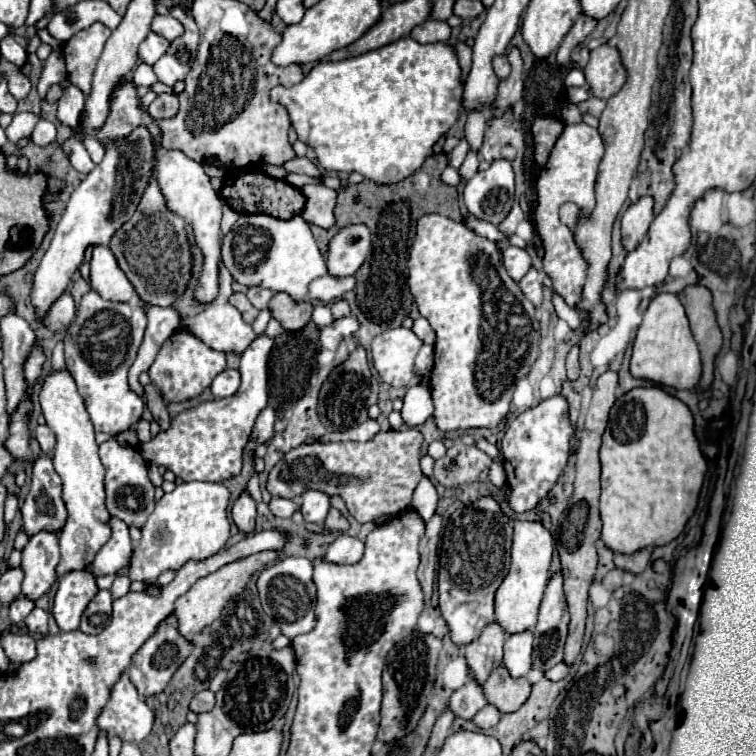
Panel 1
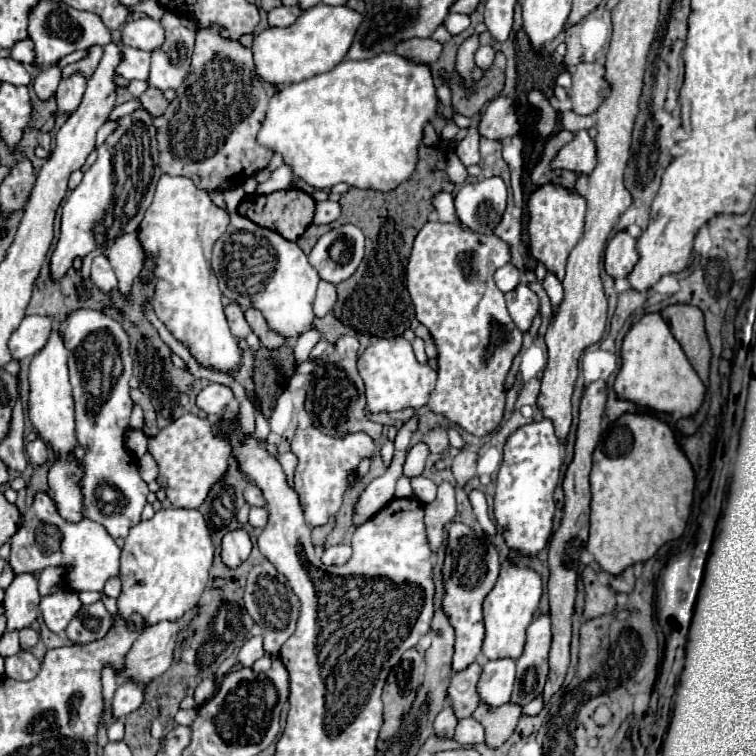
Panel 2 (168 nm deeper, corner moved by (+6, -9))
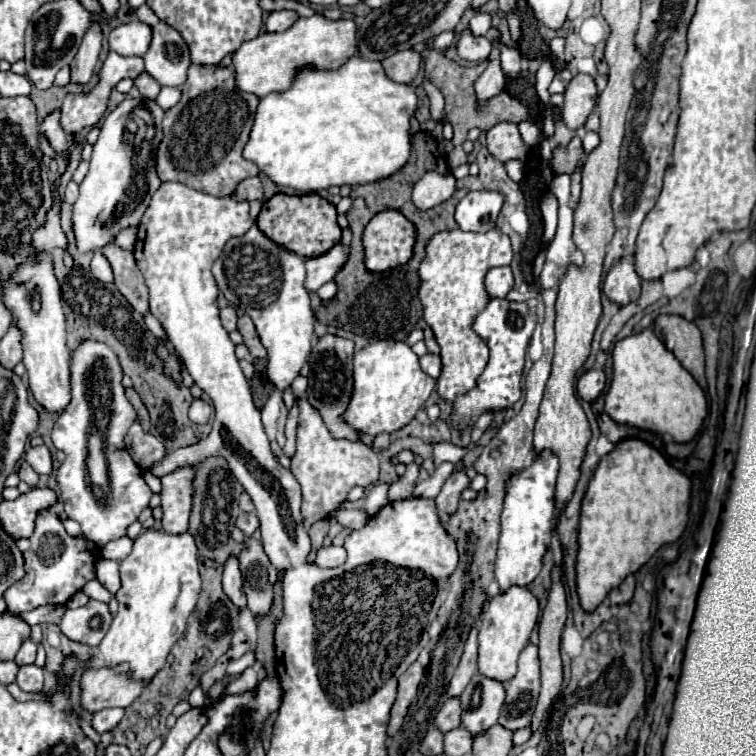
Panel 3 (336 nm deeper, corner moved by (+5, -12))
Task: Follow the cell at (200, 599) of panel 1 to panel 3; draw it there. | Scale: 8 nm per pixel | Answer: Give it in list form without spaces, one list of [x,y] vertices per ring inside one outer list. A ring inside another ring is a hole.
[[[126,662],[82,674],[82,704],[90,712],[102,708],[128,708],[148,688],[148,680],[134,680]]]

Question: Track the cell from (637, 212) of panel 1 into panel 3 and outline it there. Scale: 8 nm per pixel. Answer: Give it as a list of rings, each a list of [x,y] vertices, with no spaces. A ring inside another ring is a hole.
[[[622,258],[612,266],[604,278],[604,294],[616,304],[628,304],[640,296],[640,276],[636,274],[634,262]]]

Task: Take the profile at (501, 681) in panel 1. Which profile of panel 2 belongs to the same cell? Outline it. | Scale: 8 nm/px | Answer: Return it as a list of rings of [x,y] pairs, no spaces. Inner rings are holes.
[[[513,703],[501,707],[479,705],[473,713],[473,719],[477,719],[485,727],[485,745],[493,749],[501,747],[511,737],[519,717],[521,717],[521,707]]]

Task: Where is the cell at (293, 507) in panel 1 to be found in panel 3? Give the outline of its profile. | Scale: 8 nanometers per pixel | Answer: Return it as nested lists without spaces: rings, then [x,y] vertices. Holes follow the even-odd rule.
[[[242,512],[242,514],[238,516],[238,520],[236,520],[236,526],[250,538],[250,536],[258,530],[258,526],[260,526],[260,524],[258,524],[258,516],[256,516],[254,512],[250,512],[250,514],[248,514],[248,512]]]

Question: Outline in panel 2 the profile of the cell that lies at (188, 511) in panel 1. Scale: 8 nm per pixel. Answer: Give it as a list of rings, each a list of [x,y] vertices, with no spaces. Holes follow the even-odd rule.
[[[159,509],[153,519],[137,523],[129,535],[125,537],[125,545],[121,549],[121,593],[117,597],[117,615],[127,623],[131,631],[145,631],[161,621],[179,621],[189,609],[193,609],[209,579],[209,567],[213,563],[215,547],[211,543],[211,531],[197,509]],[[137,613],[143,619],[143,625],[133,623],[129,617]]]

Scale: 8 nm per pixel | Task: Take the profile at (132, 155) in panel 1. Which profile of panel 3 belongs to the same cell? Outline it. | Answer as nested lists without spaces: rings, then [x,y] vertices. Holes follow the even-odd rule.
[[[128,98],[122,104],[118,104],[118,108],[112,110],[110,116],[102,122],[102,132],[98,142],[94,144],[94,154],[90,160],[90,172],[82,180],[80,196],[72,206],[72,230],[74,230],[78,252],[100,250],[106,244],[110,244],[124,228],[140,224],[152,194],[162,184],[156,172],[156,150],[162,140],[162,126],[160,126],[162,118],[164,118],[164,110],[156,102],[142,100],[142,98],[138,100]],[[144,142],[146,142],[146,158],[140,156],[140,148]]]

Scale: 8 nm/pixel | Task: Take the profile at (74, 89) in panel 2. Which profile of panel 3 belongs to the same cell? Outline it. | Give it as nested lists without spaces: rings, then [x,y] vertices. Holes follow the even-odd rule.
[[[94,20],[90,30],[86,32],[82,46],[78,50],[78,54],[74,56],[72,64],[70,64],[70,82],[72,84],[86,84],[92,78],[92,72],[96,68],[98,62],[98,54],[100,54],[100,42],[102,42],[102,30],[100,24]]]

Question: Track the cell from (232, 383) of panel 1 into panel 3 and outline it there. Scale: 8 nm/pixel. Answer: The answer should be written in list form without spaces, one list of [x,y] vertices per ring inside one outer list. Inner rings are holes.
[[[198,398],[190,406],[190,420],[196,422],[196,424],[206,424],[210,420],[212,412],[214,412],[212,404],[206,402],[206,400],[202,400],[202,398]]]

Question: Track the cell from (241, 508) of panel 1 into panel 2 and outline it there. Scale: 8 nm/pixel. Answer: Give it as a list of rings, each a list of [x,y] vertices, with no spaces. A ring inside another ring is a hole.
[[[239,527],[223,537],[221,559],[229,569],[237,569],[249,557],[249,553],[251,553],[251,539],[245,529]]]

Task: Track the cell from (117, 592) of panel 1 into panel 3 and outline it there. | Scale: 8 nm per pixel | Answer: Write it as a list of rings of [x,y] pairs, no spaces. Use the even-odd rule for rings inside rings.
[[[98,560],[96,578],[98,578],[98,582],[100,582],[110,594],[116,594],[118,588],[120,588],[118,562],[116,562],[116,560]]]

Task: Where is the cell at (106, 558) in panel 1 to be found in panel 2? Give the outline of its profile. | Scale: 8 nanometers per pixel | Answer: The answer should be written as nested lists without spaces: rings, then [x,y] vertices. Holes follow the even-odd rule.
[[[37,493],[35,503],[25,513],[21,529],[11,537],[9,565],[15,575],[31,573],[39,575],[45,567],[65,567],[67,587],[73,591],[103,591],[109,577],[119,575],[121,549],[113,537],[95,521],[81,519],[79,523],[67,523],[47,493]]]

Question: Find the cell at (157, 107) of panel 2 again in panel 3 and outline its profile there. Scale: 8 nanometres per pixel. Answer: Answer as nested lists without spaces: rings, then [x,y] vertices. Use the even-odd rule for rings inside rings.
[[[144,72],[142,76],[138,76],[138,80],[134,80],[134,84],[136,84],[136,88],[140,90],[142,98],[156,100],[156,96],[160,94],[160,84],[158,84],[152,76],[148,76],[146,72]]]

